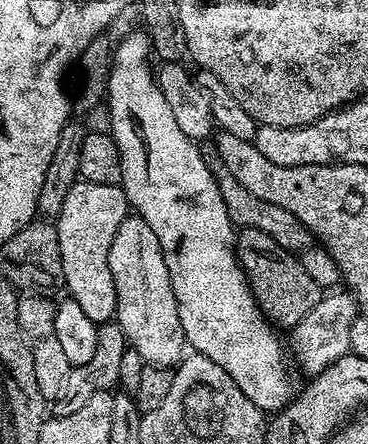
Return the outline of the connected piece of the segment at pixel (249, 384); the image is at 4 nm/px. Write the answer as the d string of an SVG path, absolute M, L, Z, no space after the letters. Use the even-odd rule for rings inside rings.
M141 28L127 35L122 42L118 41L113 51L104 105L109 111L108 133L113 135L121 157L119 185L130 207L147 222L159 240L186 343L190 347L193 345L192 349L196 353L215 360L215 364L219 364L219 368L223 368L223 372L235 380L239 392L243 392L251 404L255 404L262 412L279 411L289 405L295 394L293 382L289 379L290 363L287 361L283 338L280 338L281 334L257 306L249 279L245 277L241 261L237 259L235 227L227 216L217 178L209 171L207 158L197 151L198 143L185 136L178 127L174 113L155 81L154 67L149 67L149 58L149 38Z

